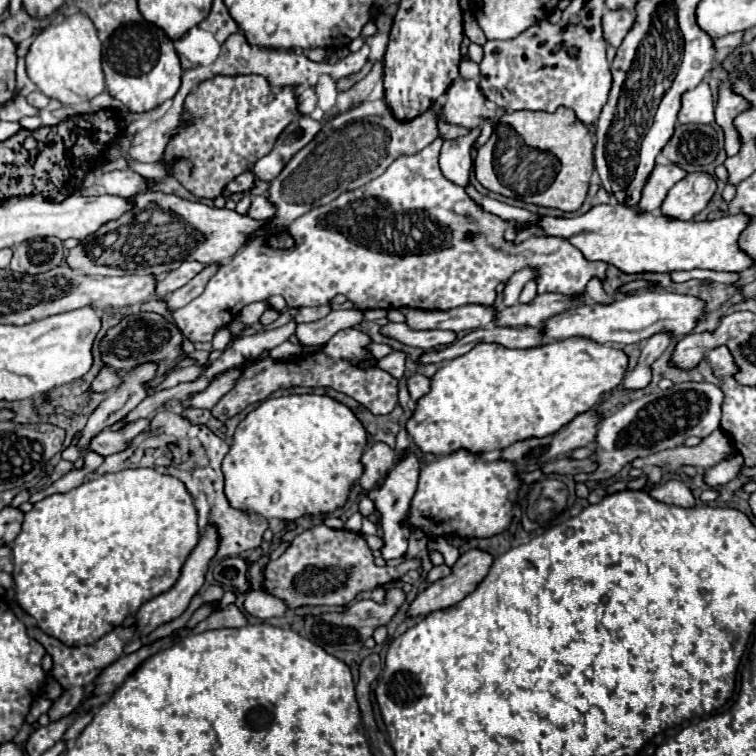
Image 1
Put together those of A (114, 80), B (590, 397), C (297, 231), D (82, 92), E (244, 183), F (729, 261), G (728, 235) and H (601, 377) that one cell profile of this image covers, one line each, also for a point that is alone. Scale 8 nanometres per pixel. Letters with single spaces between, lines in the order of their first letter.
A
B H
C
D
E
F G

